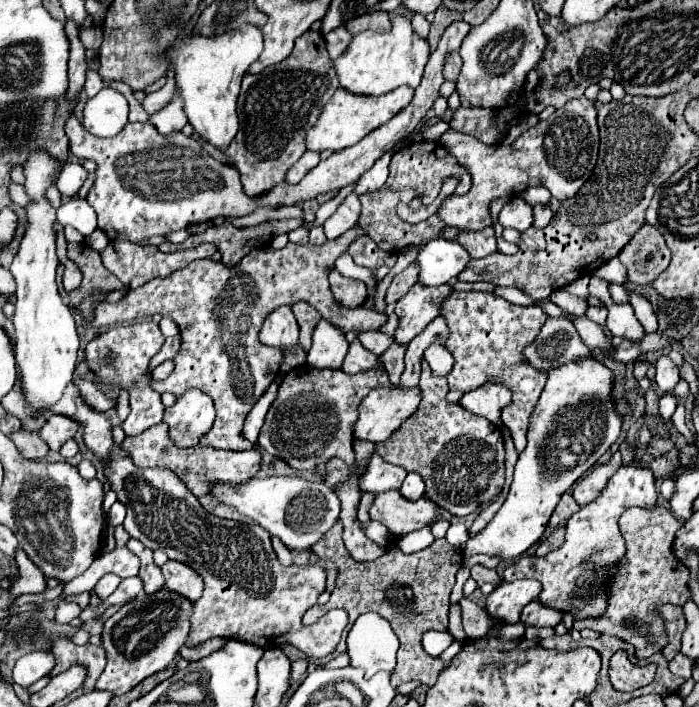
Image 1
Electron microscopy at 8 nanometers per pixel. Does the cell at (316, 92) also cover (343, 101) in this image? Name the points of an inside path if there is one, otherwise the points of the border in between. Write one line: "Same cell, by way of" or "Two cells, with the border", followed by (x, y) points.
Two cells, with the border (305, 152), (306, 133), (309, 133), (311, 126), (318, 122), (323, 106), (326, 105), (339, 88)

